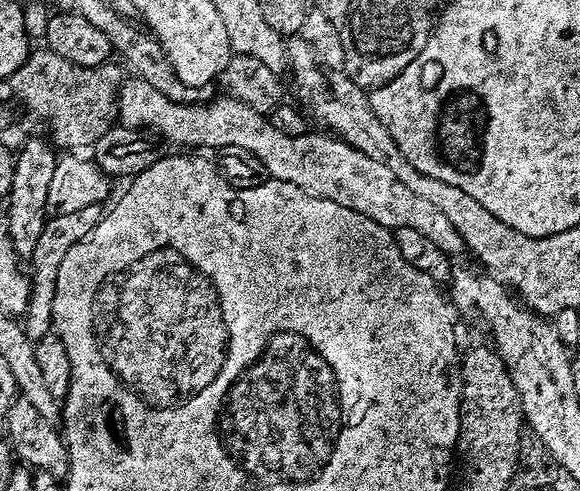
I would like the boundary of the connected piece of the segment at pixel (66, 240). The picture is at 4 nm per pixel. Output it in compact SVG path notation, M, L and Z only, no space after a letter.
M97 204L80 208L78 212L64 212L47 217L44 228L40 232L40 240L36 240L36 248L32 255L34 270L32 269L30 301L24 311L26 334L35 343L38 343L44 334L55 325L54 297L58 292L58 277L61 274L61 265L64 264L65 257L81 238L86 236L88 232L92 232L92 228L96 228L96 224L100 224L103 213L103 207Z

